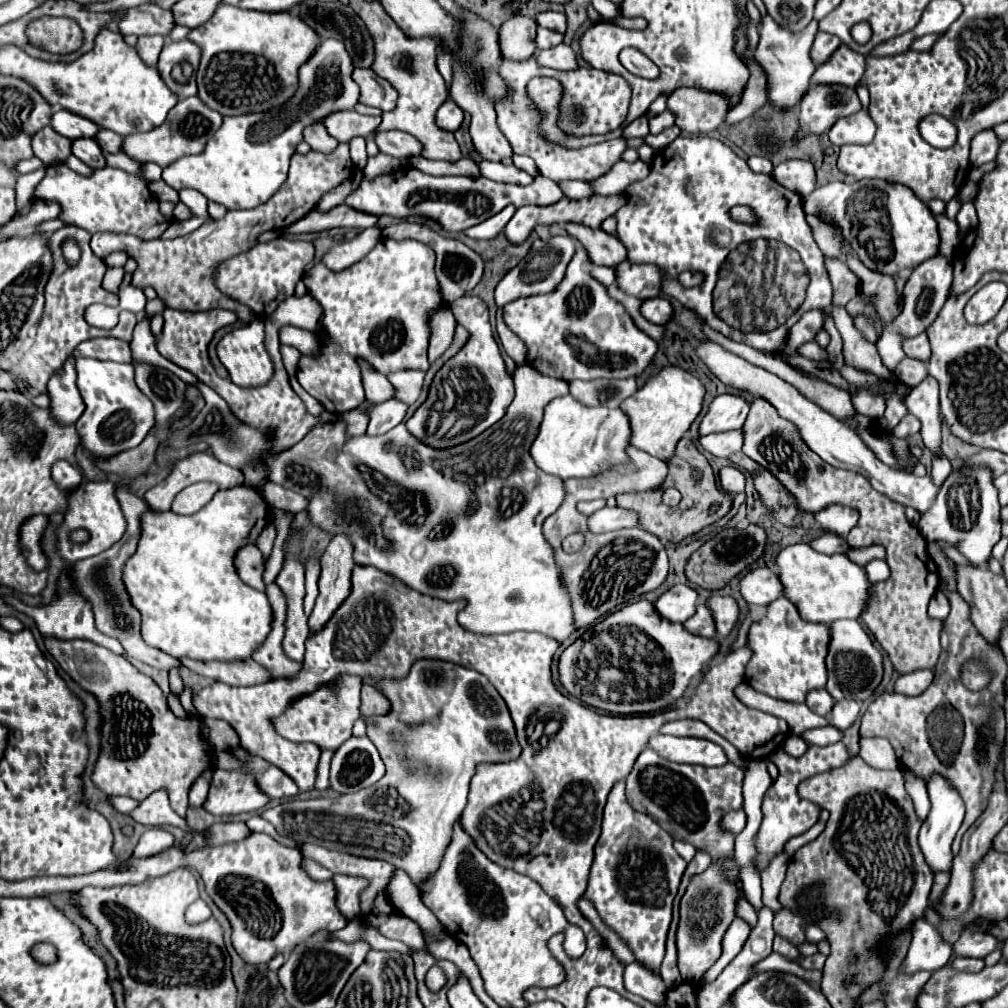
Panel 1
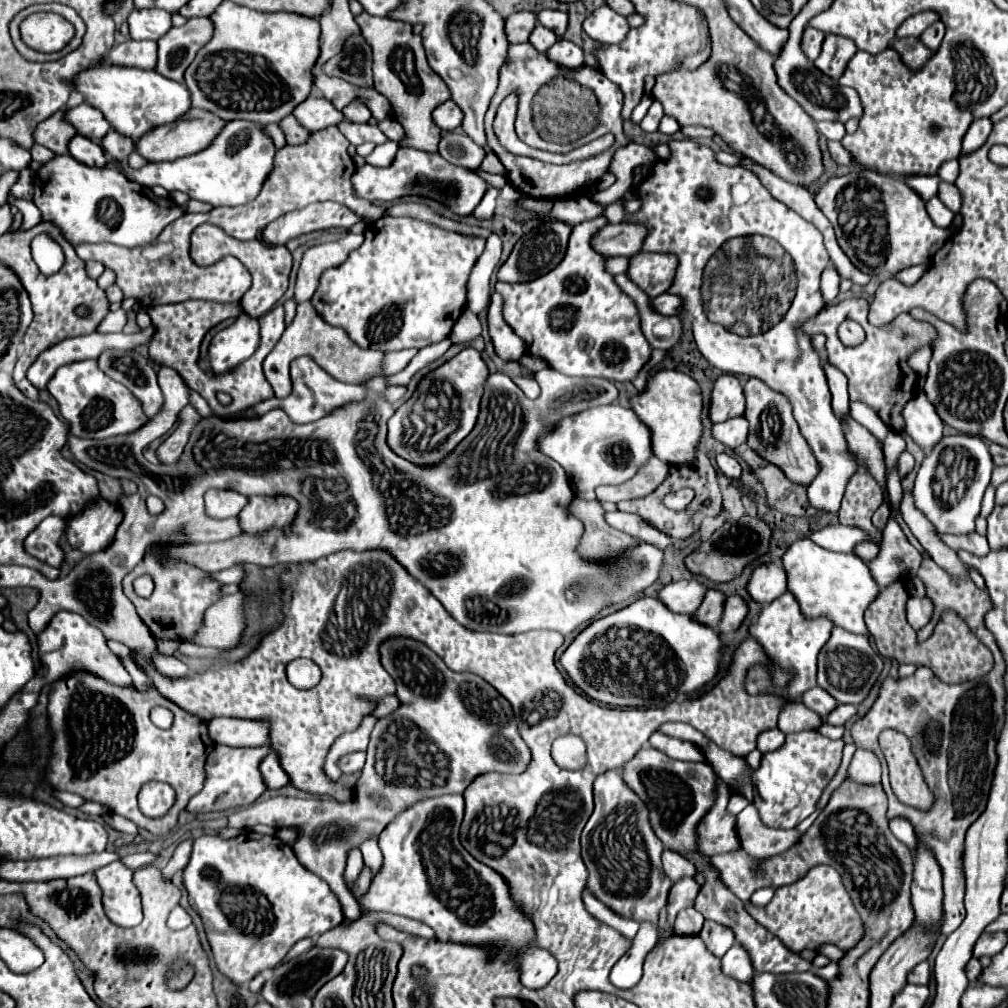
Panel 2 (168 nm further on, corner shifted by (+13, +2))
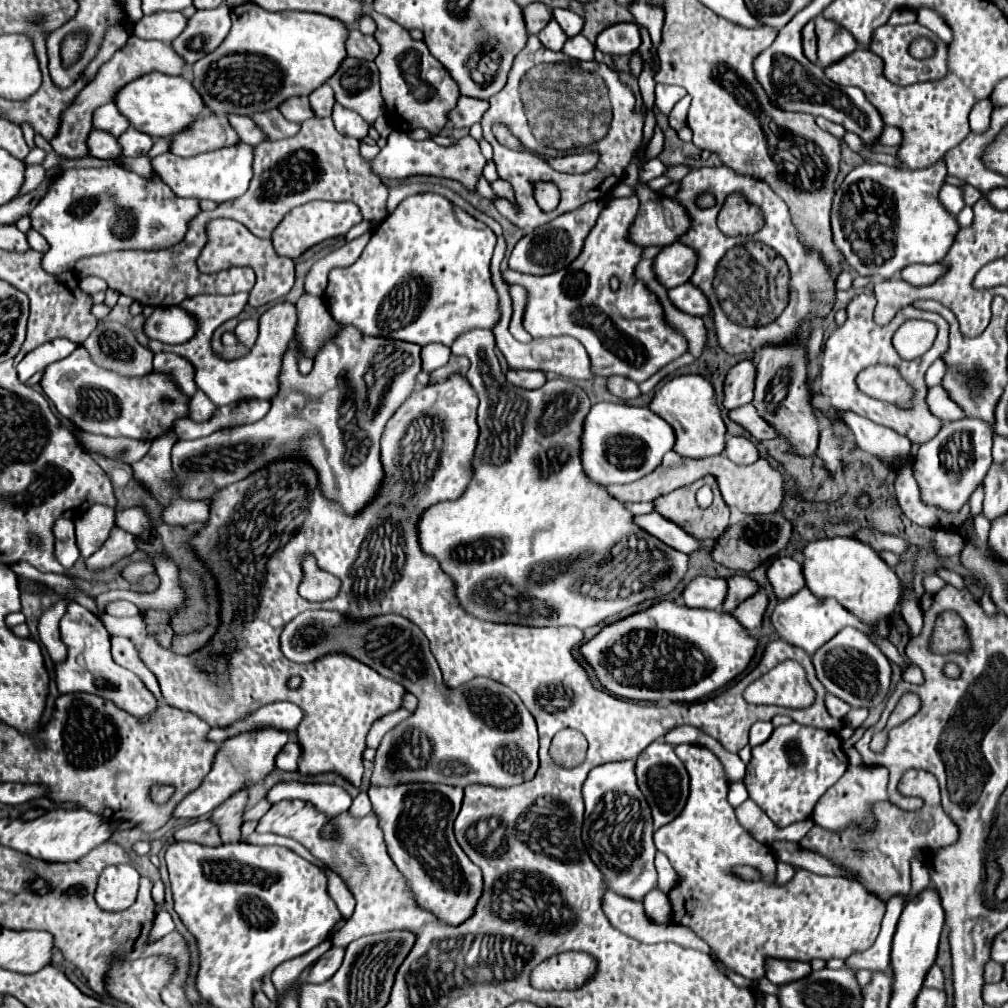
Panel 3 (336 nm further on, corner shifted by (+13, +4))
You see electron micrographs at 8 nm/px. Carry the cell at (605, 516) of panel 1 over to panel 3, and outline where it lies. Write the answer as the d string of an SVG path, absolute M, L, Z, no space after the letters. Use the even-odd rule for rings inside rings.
M654 511L654 513L648 513L648 515L636 517L636 523L638 523L644 531L648 531L650 535L658 537L658 539L664 541L666 545L670 545L670 547L674 547L674 549L678 549L678 551L682 551L682 553L694 553L694 551L698 551L698 549L702 547L702 543L700 543L696 537L692 537L692 535L686 533L680 525L672 523L670 519L662 517L662 515L656 513L656 511Z

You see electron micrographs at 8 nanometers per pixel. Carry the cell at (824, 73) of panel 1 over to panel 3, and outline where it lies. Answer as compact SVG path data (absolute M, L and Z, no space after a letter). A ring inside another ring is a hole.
M818 15L814 23L816 23L816 35L818 35L818 63L822 67L828 67L830 63L836 63L840 57L846 57L858 49L856 39L842 25L822 15Z

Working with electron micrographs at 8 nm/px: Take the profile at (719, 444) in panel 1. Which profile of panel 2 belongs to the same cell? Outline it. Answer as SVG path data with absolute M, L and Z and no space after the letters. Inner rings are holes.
M734 417L724 423L714 423L712 427L712 437L726 445L728 449L734 449L746 441L748 433L748 421L744 417Z

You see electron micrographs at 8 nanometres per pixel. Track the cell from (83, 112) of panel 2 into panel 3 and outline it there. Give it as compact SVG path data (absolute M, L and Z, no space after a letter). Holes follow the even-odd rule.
M106 103L94 111L94 127L120 137L130 127L130 121L118 111L116 103Z

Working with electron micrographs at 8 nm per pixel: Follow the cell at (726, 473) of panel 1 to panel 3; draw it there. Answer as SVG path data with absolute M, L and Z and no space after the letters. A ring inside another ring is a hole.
M742 435L730 437L728 443L726 443L726 451L724 453L738 465L750 465L760 457L758 445L754 441L750 441L750 439L742 437Z

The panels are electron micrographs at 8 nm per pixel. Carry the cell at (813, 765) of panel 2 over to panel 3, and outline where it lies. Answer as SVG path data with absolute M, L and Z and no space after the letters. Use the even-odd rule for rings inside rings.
M800 723L776 727L768 741L752 747L752 759L746 765L746 789L750 799L772 819L776 827L804 821L812 815L816 801L834 785L848 767L842 741L834 731L814 729Z

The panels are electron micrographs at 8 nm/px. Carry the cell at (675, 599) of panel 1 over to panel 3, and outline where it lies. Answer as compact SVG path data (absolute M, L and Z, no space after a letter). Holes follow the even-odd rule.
M696 577L692 579L686 589L682 591L680 599L686 607L700 607L700 609L720 609L728 595L726 579L714 577Z

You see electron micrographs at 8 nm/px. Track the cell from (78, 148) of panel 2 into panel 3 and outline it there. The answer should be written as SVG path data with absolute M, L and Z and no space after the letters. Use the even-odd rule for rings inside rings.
M94 129L90 133L90 155L98 159L116 159L120 157L120 153L122 153L122 147L114 135L100 129Z

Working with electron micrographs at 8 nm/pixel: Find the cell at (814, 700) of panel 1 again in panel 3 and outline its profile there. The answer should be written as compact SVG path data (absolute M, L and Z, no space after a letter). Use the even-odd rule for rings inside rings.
M826 695L826 707L828 707L830 715L838 717L838 719L844 719L844 715L852 709L848 703L844 703L842 699L838 699L834 695Z

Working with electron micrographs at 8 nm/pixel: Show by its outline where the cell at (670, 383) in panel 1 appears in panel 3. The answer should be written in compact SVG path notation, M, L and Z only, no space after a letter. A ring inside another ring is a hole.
M702 375L674 377L672 381L668 381L666 385L660 387L654 401L650 403L650 409L674 427L674 431L678 435L674 451L678 455L700 459L700 457L720 455L724 451L724 447L726 447L726 423L724 423L722 411L716 403L714 387Z

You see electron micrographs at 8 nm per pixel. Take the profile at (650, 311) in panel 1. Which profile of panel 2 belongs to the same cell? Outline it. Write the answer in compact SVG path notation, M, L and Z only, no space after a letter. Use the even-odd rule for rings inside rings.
M662 293L656 299L652 299L652 309L660 315L678 315L680 307L682 307L682 301L678 301L678 297L670 293Z

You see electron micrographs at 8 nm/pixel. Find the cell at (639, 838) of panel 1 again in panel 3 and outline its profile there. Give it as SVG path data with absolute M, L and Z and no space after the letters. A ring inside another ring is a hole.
M634 759L612 761L594 767L582 787L584 797L584 829L588 853L610 883L610 891L642 901L648 891L656 887L654 869L654 841L652 841L652 815L650 807L636 785Z

